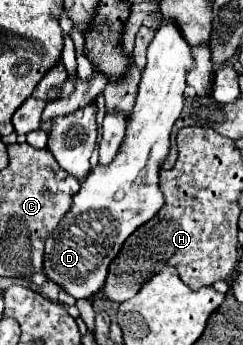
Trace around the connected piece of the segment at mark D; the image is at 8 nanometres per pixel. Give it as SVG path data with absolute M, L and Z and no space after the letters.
M163 20L147 50L147 66L141 72L139 92L119 154L107 168L93 168L81 182L71 210L45 246L45 268L49 280L65 288L73 298L91 298L103 288L107 268L123 242L143 222L151 220L163 206L159 190L159 168L169 152L169 134L183 110L187 74L195 66L189 42L175 20Z

